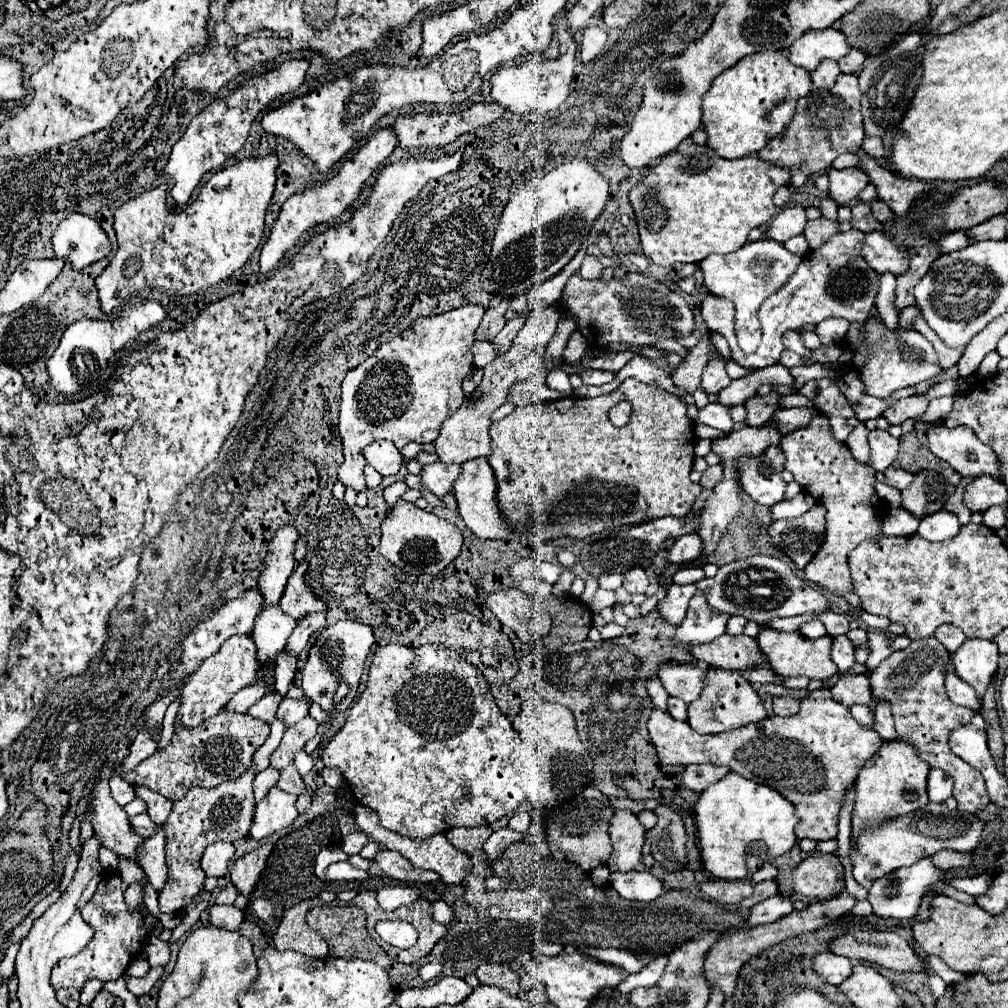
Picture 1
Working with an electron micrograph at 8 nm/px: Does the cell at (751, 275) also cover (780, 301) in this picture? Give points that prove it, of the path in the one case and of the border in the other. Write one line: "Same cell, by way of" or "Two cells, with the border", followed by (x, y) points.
Two cells, with the border (763, 337), (763, 327), (758, 319), (759, 308), (769, 296), (773, 296), (775, 292), (780, 291), (787, 283), (787, 280), (797, 271), (799, 265)

